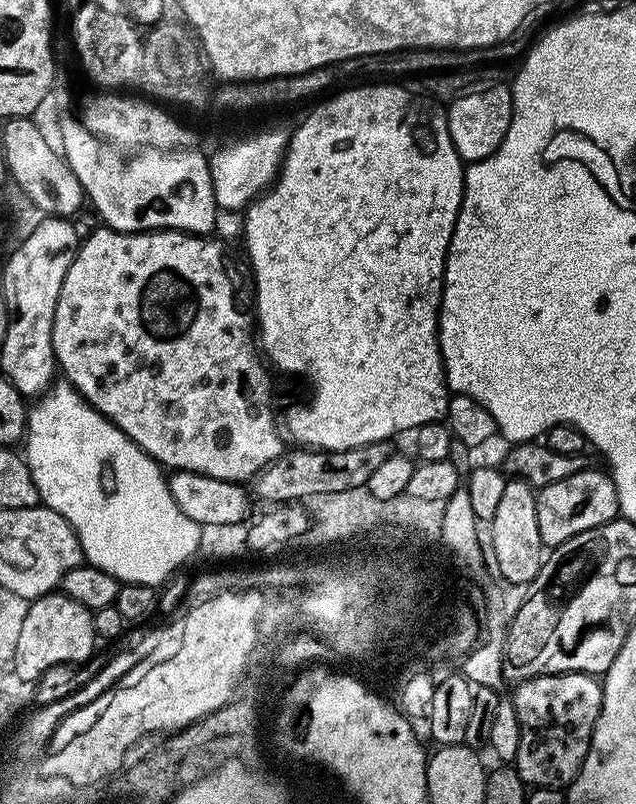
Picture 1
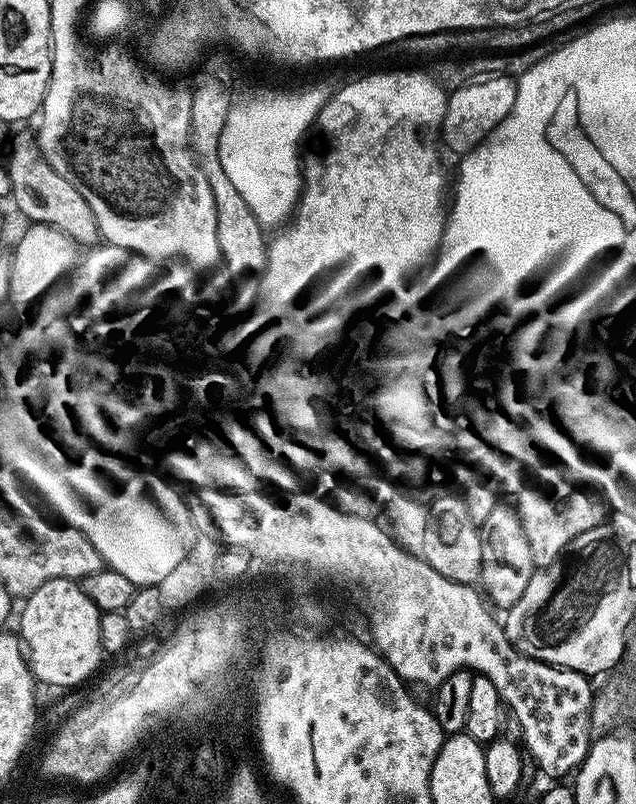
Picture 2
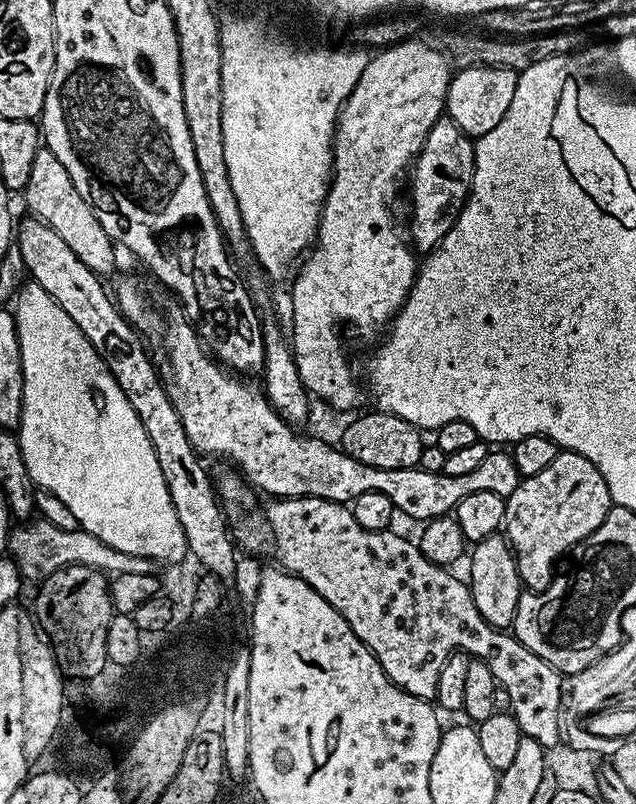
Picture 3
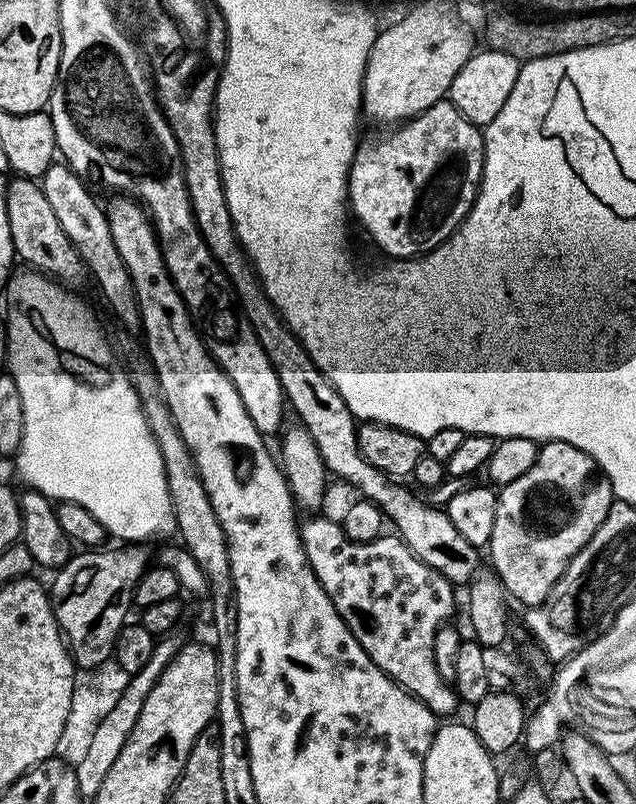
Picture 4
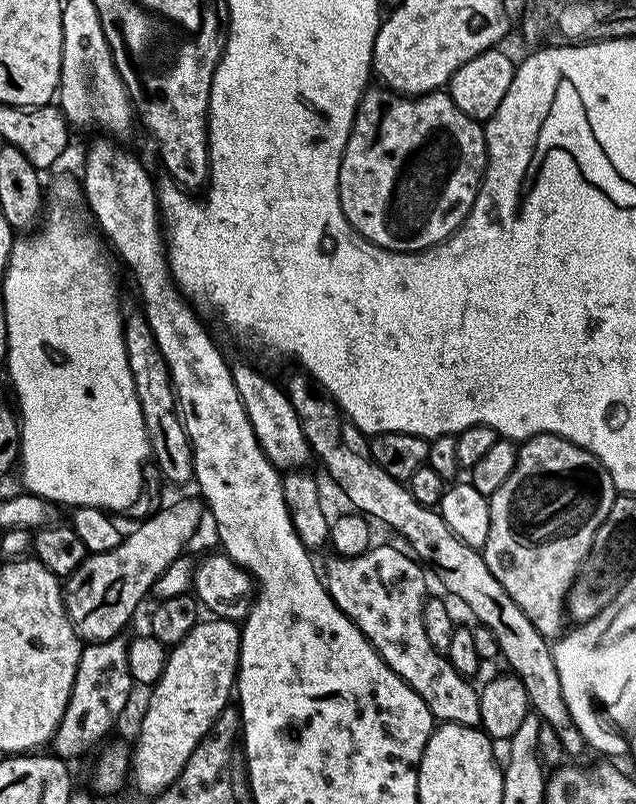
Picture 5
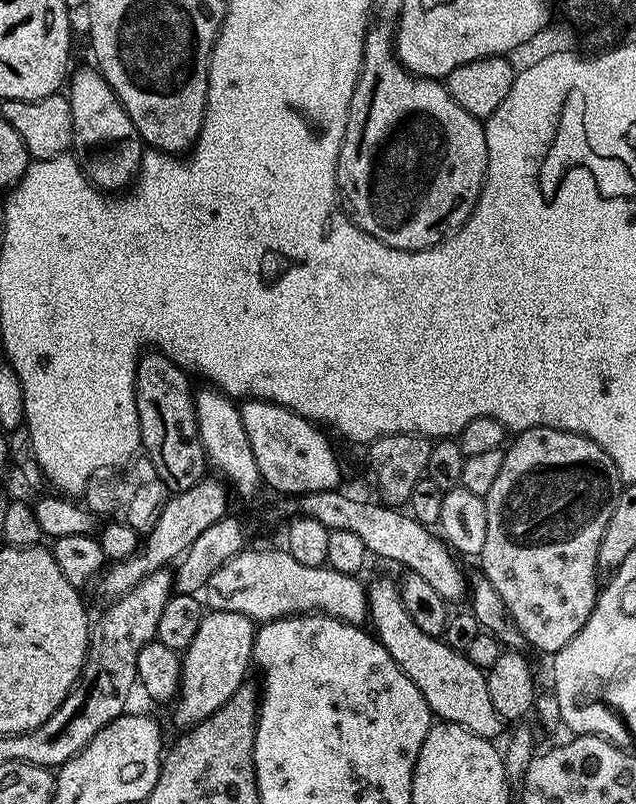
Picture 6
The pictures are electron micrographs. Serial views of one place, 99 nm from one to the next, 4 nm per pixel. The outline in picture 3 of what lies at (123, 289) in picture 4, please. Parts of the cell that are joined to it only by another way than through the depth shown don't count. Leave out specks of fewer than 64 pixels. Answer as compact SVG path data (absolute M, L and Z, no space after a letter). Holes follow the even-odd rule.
M42 150L38 158L34 158L34 170L30 170L30 182L24 187L22 199L28 203L28 208L33 217L39 218L48 224L74 254L91 272L96 273L101 278L108 278L108 275L116 268L117 245L102 230L102 222L94 218L94 210L86 206L86 198L74 190L74 182L70 182L70 174L66 174L66 166L54 158L54 154L47 150Z

